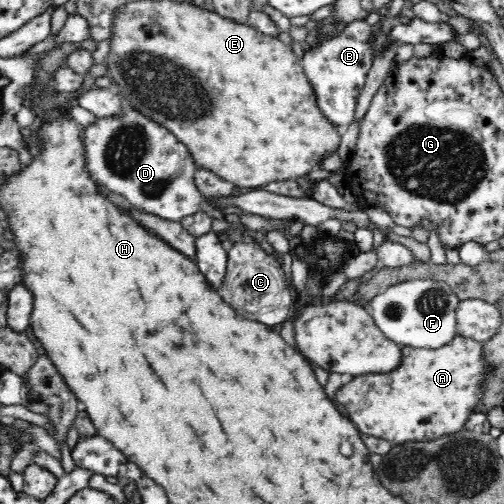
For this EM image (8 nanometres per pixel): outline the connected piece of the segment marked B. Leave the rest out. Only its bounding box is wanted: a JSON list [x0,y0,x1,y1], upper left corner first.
[302,19,372,135]

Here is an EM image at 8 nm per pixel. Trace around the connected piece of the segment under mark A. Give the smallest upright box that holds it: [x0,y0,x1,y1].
[334,335,482,445]

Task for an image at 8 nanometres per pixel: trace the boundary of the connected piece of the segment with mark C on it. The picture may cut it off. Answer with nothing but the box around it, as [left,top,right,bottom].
[219,234,294,327]

